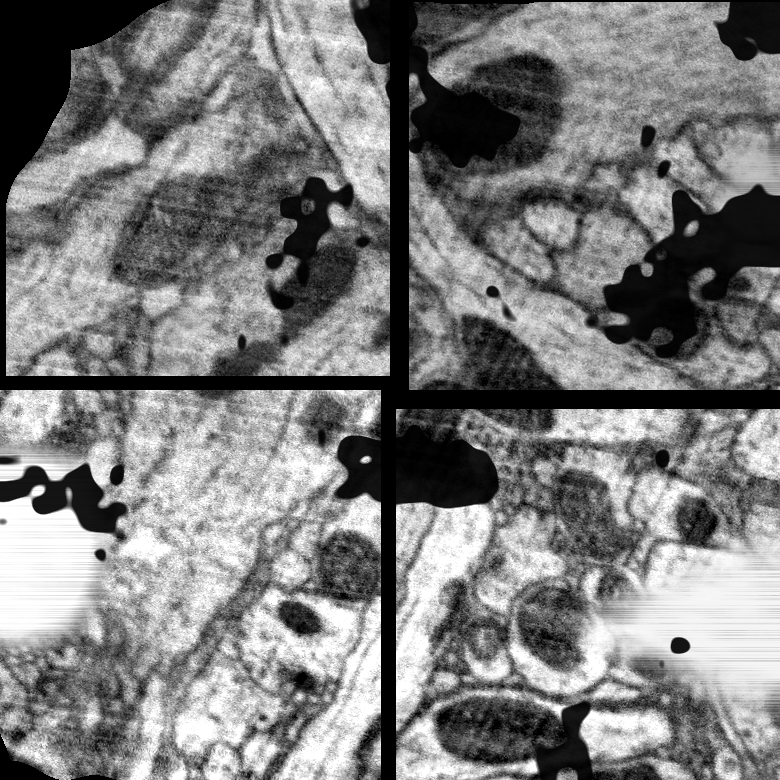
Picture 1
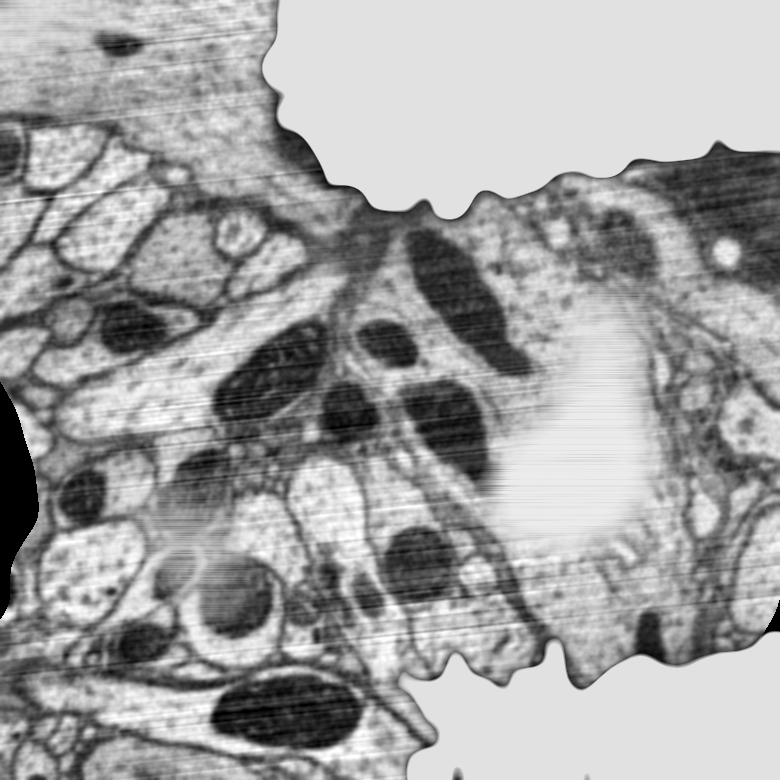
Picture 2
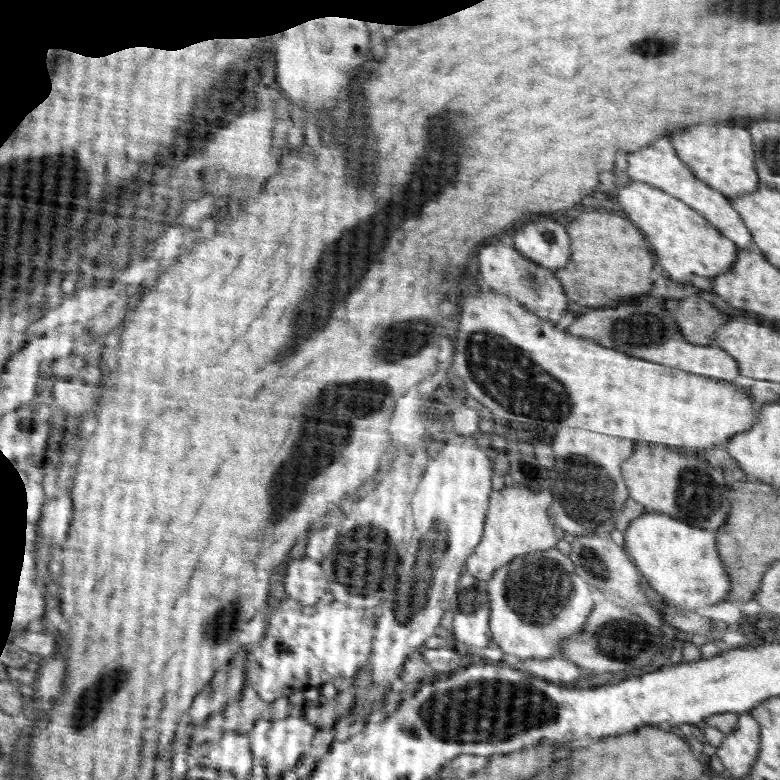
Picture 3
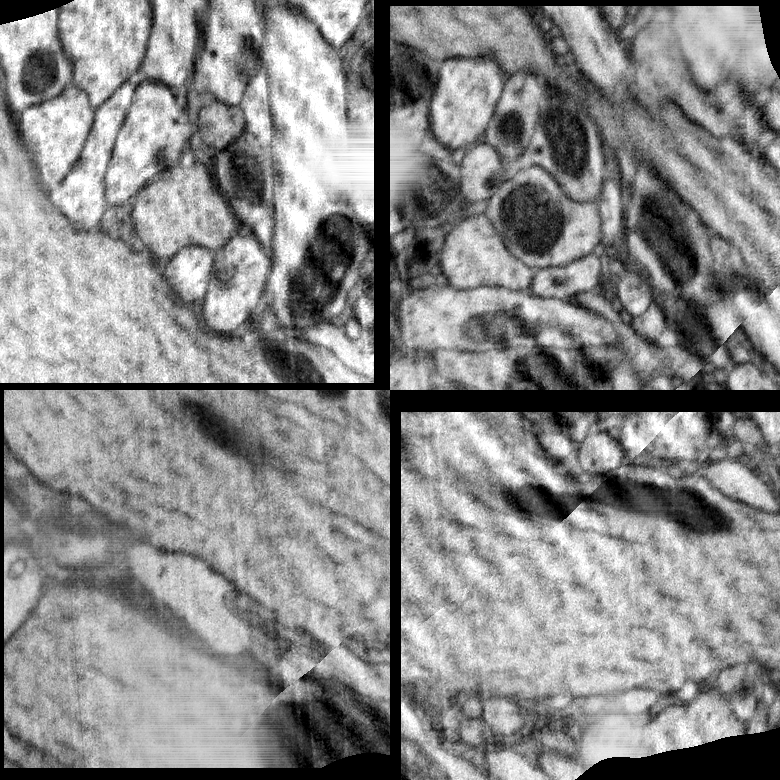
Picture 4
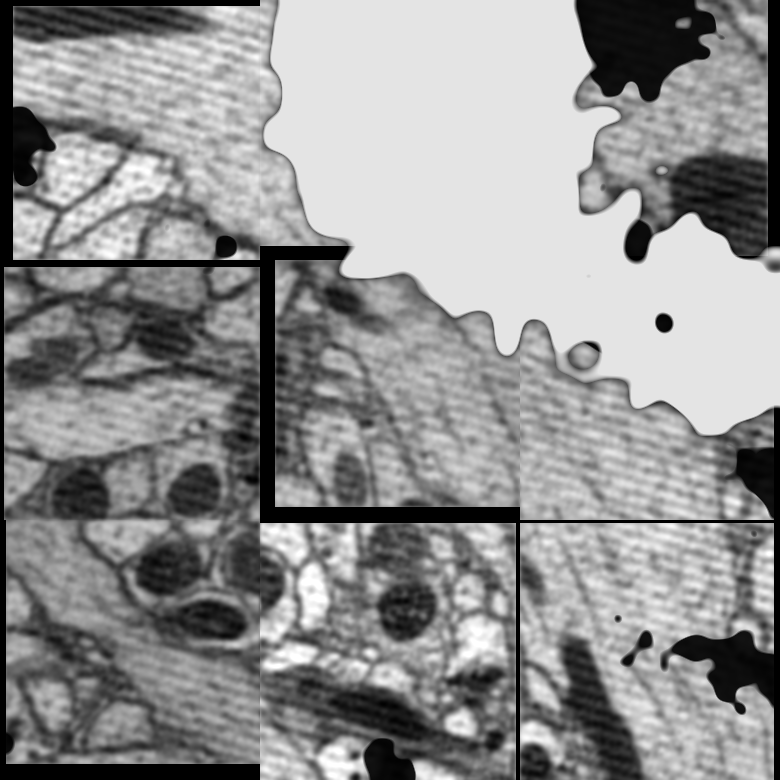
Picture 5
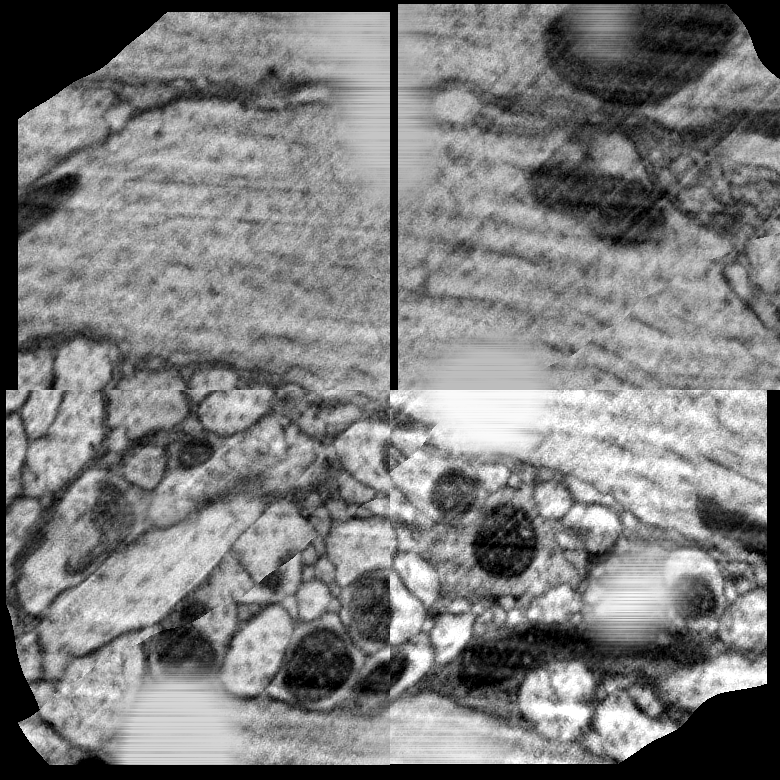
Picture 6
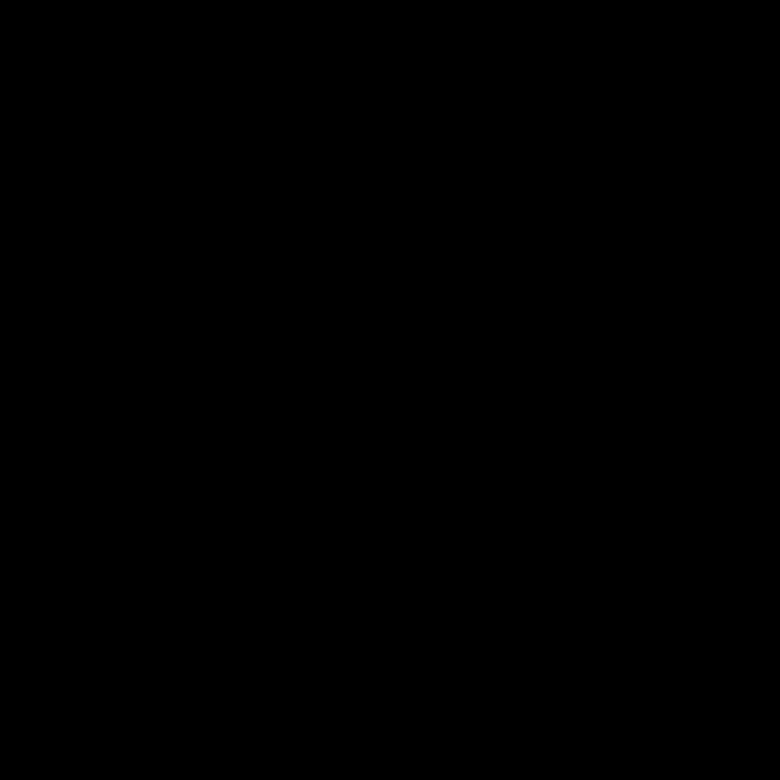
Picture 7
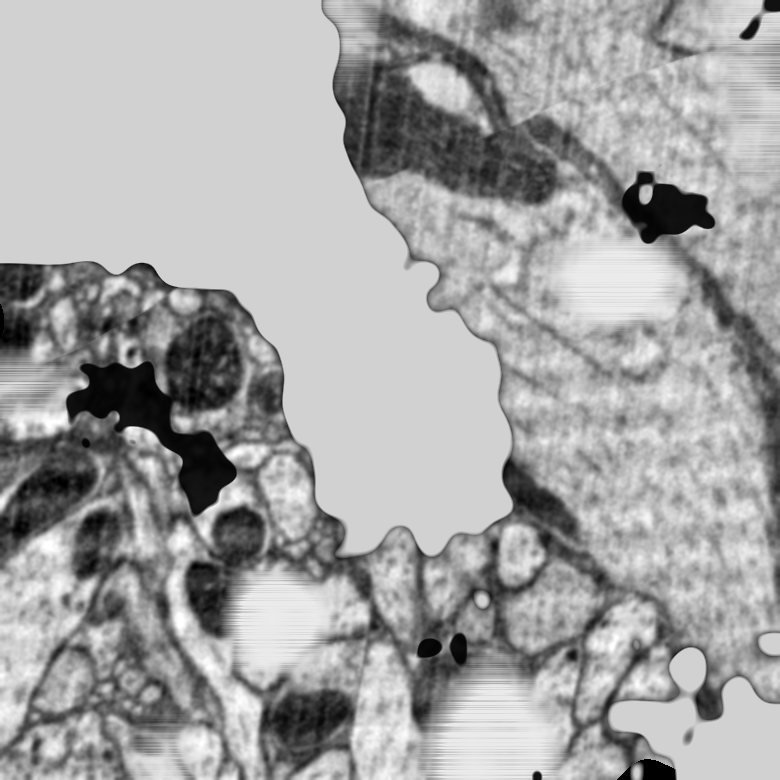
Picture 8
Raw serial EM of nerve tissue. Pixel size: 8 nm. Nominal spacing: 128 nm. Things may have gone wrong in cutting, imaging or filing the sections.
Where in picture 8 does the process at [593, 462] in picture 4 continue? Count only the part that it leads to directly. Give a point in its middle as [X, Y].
[182, 294]

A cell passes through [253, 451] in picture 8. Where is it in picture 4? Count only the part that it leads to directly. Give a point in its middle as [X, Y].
[564, 281]

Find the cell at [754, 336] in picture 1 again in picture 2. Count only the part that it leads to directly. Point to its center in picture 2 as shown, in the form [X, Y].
[69, 322]

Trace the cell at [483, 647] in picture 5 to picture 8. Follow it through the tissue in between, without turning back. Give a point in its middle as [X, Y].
[113, 286]

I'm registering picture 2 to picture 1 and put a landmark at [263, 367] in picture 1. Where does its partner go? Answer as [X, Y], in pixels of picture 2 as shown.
[522, 382]

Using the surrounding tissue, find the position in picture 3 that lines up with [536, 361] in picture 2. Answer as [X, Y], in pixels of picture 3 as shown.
[243, 361]

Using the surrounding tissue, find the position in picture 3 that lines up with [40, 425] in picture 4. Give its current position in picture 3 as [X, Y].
[439, 49]

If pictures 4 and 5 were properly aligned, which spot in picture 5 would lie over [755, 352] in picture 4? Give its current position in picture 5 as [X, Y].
[442, 745]

